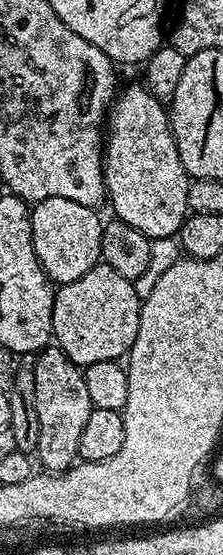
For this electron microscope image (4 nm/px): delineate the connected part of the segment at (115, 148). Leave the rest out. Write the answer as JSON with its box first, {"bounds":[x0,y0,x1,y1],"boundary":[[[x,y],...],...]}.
{"bounds":[103,83,189,241],"boundary":[[[142,83],[131,84],[116,95],[109,109],[103,154],[103,187],[118,219],[139,230],[150,241],[175,236],[189,215],[188,177],[177,154],[168,109]]]}

